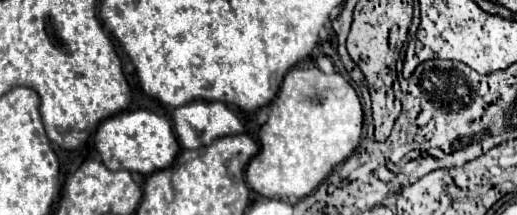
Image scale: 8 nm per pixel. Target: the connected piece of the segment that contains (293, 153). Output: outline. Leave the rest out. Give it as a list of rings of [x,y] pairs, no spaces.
[[[293,68],[285,74],[283,84],[269,104],[269,118],[259,128],[259,154],[247,164],[245,180],[261,196],[267,198],[305,198],[311,194],[327,174],[343,160],[347,160],[361,140],[363,110],[351,84],[341,74],[323,74],[319,68]]]

